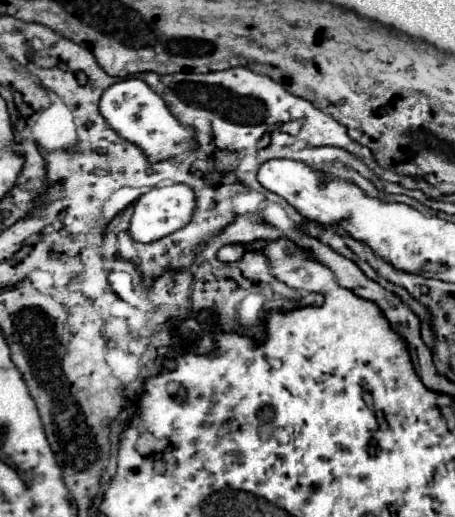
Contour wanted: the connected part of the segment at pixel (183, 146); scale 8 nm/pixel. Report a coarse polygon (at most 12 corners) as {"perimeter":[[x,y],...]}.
{"perimeter":[[138,78],[112,84],[100,114],[150,162],[196,147],[194,131]]}

